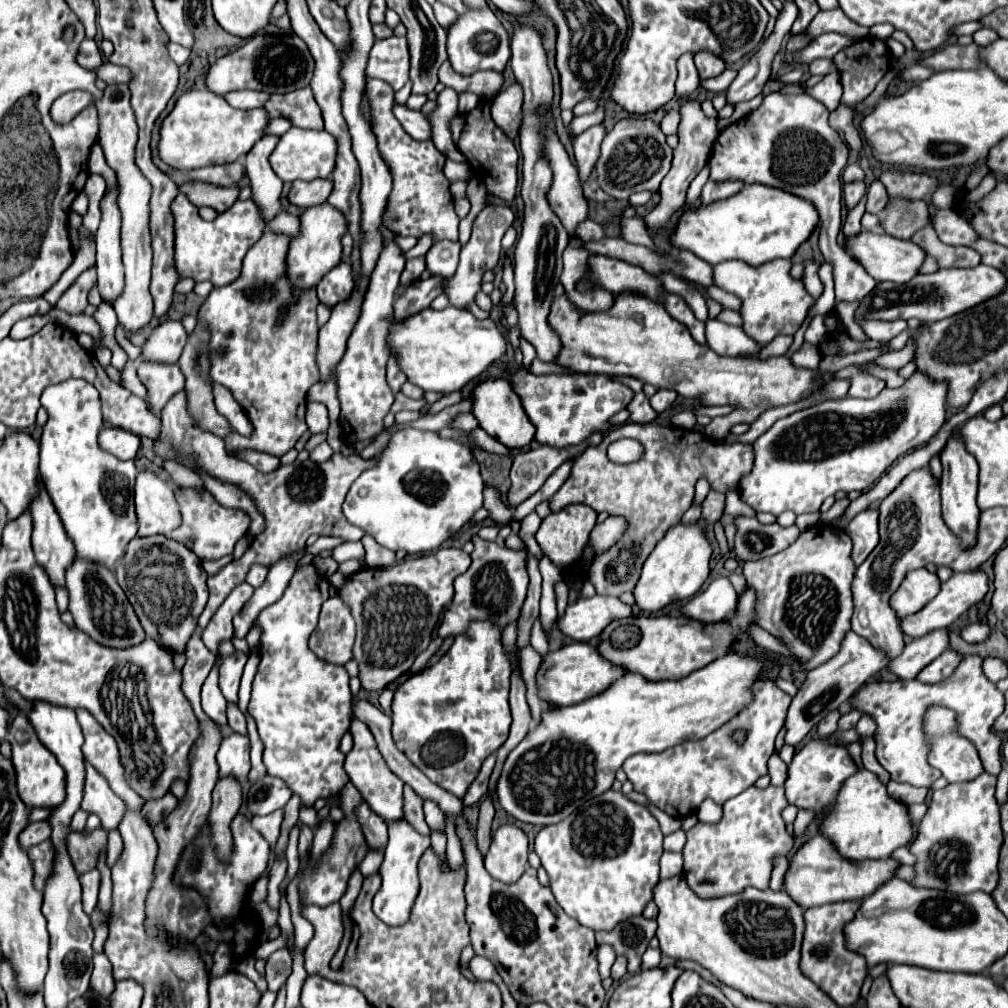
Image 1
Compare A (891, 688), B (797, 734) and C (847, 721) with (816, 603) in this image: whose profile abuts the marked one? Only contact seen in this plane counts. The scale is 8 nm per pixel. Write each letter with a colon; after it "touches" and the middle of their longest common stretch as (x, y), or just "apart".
A: apart
B: touches (834, 655)
C: apart

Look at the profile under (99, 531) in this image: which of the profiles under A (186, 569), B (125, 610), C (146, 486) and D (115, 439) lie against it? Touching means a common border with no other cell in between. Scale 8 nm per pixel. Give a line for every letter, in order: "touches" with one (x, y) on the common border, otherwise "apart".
A: touches (123, 552)
B: touches (96, 561)
C: touches (134, 504)
D: touches (110, 451)

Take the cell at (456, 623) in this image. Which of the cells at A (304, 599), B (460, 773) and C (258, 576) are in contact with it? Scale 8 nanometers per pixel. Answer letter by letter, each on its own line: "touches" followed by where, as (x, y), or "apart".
A: apart
B: touches (484, 622)
C: apart

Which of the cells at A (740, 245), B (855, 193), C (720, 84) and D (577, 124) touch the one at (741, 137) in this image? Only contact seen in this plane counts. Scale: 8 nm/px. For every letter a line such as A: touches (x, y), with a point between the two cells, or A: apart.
A: touches (790, 193)
B: touches (842, 190)
C: apart
D: apart

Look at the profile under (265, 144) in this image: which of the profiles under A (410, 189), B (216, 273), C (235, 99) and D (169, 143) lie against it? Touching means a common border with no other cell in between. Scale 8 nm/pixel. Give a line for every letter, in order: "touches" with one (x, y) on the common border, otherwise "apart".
A: apart
B: touches (259, 214)
C: apart
D: touches (253, 146)

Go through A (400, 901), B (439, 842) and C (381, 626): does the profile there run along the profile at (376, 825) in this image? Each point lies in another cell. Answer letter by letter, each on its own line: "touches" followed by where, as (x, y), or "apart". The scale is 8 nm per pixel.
A: touches (388, 837)
B: apart
C: apart

